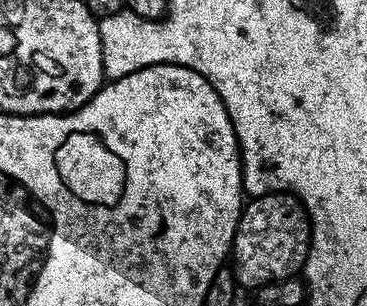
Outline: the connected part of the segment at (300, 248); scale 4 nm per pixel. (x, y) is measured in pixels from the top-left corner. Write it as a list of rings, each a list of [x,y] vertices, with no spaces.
[[[260,195],[243,206],[232,248],[234,278],[242,287],[257,289],[268,285],[268,281],[291,278],[297,272],[294,271],[297,267],[298,270],[305,268],[309,252],[310,217],[297,195]]]

